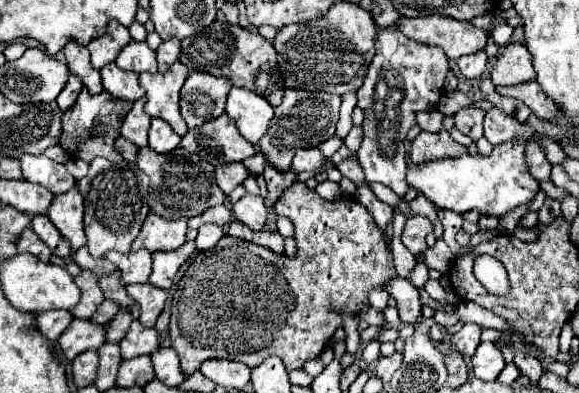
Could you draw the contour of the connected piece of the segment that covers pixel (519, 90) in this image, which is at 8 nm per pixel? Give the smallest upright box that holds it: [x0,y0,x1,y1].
[496,80,558,120]

